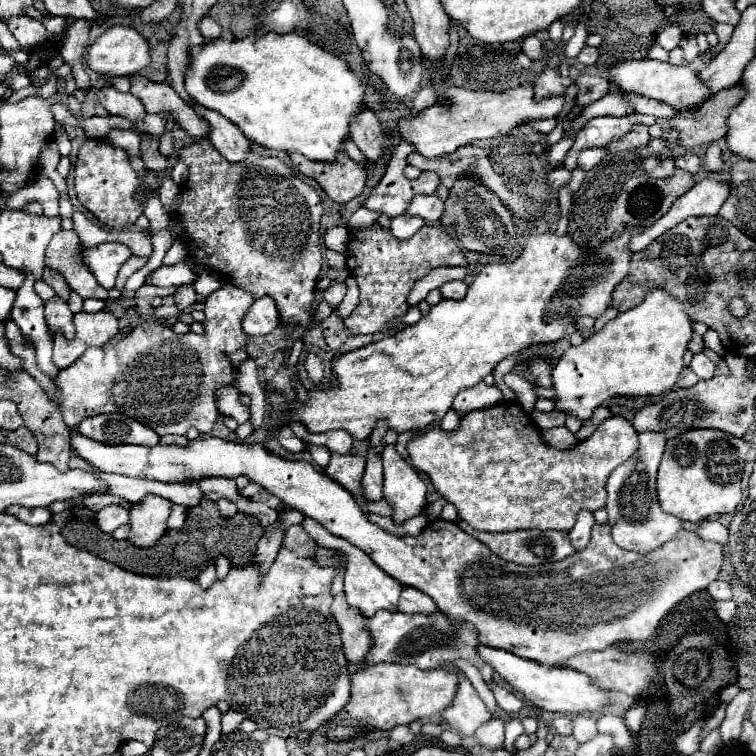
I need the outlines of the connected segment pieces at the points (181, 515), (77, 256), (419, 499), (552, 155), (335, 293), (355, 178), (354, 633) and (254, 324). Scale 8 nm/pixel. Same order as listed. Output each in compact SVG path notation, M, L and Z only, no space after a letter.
M175 505L175 511L171 511L169 515L169 521L167 521L167 527L169 529L181 529L183 523L185 523L185 507L183 505Z
M60 230L53 236L45 252L45 265L59 271L69 287L83 299L107 299L107 289L103 289L93 273L83 263L85 245L73 230Z
M387 445L381 455L383 461L383 499L391 505L395 523L403 523L419 515L425 507L427 487L421 481L419 473L395 451L393 445Z
M563 137L559 143L555 143L555 145L551 145L551 147L547 149L545 161L547 161L549 169L555 169L555 167L561 167L561 165L563 165L565 155L567 155L567 151L571 149L571 145L573 145L573 139L571 139L571 137Z
M333 283L325 293L323 293L323 299L331 305L331 309L335 311L337 305L343 301L345 297L345 285L343 283Z
M343 149L331 163L311 161L301 153L289 153L289 159L301 175L315 179L319 187L337 203L349 203L351 199L359 197L367 183L365 163L353 161Z
M341 565L333 577L331 615L335 617L339 633L341 633L345 657L351 663L361 663L361 659L367 655L367 649L371 647L371 637L367 637L367 631L363 629L363 621L365 621L363 615L359 615L357 609L351 609L345 601L343 573L345 573L345 565Z
M271 297L257 299L243 317L243 331L251 337L269 335L279 325L281 325L279 313L277 313L275 303L271 301Z

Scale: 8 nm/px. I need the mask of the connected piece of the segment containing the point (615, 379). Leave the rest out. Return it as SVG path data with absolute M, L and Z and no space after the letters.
M663 291L647 293L645 301L639 307L619 313L615 319L607 321L601 331L597 331L595 335L591 335L577 347L571 345L563 353L563 357L551 371L553 389L557 393L555 409L561 413L567 413L567 415L573 415L581 421L587 421L587 419L591 419L593 411L597 407L601 407L607 399L655 397L655 395L669 391L675 385L675 381L683 369L683 353L687 351L687 341L689 341L691 333L693 333L691 321L683 313L683 307L679 305L679 301L667 297L667 293L663 293Z

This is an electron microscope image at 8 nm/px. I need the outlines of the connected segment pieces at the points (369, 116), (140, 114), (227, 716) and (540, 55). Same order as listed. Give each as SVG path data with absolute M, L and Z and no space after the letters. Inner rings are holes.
M361 109L355 119L351 121L351 133L349 137L355 141L355 145L361 149L361 153L367 157L367 161L377 161L383 153L385 145L385 131L377 115L369 109Z
M103 87L97 97L99 105L103 105L109 115L119 115L129 121L143 121L143 117L147 115L143 103L135 95L121 93L115 87Z
M229 709L227 713L221 715L221 725L223 725L223 735L229 735L233 729L239 727L239 723L243 721L243 713L237 713L235 709Z
M533 35L533 37L525 37L525 39L523 39L521 51L523 51L529 59L533 59L533 61L541 61L541 59L545 59L545 57L547 57L543 43L541 43L535 35Z

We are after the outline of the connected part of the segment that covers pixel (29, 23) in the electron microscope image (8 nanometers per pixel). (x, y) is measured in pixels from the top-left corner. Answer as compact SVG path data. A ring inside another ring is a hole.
M7 17L3 23L9 27L9 31L17 37L21 47L35 47L43 45L47 41L47 31L41 21L31 19L31 17Z

